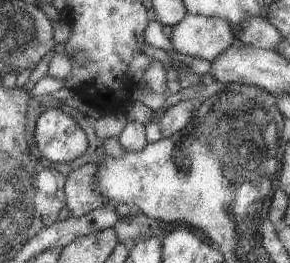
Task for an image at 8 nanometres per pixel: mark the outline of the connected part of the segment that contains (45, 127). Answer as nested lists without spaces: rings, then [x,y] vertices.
[[[47,109],[36,121],[35,145],[52,163],[69,163],[89,149],[87,133],[79,123],[59,109]]]

